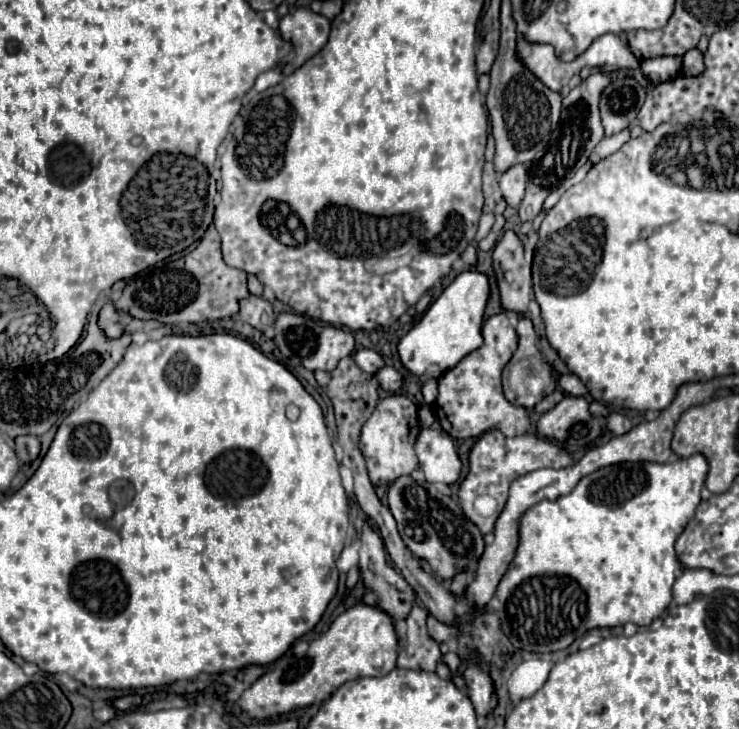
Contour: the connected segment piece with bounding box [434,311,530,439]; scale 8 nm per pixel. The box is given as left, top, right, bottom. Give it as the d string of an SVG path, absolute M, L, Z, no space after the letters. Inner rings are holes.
M502 311L488 317L482 331L482 347L466 355L454 369L446 371L438 379L438 399L434 403L434 409L442 429L454 439L476 439L488 429L500 429L506 437L516 437L528 433L530 429L526 409L508 403L500 385L502 369L518 347L518 335L506 314L507 311Z

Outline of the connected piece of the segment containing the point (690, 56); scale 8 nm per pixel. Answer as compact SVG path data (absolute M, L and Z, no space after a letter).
M690 49L684 55L684 65L682 65L682 73L684 75L700 75L704 71L704 61L702 61L702 53L698 49Z

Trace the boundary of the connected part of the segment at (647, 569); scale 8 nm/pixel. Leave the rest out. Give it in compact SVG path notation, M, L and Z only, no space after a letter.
M700 453L690 455L690 457L680 457L680 459L672 461L672 463L652 463L652 461L618 463L618 465L602 467L602 469L586 475L574 487L574 491L570 495L564 495L564 497L560 497L556 501L540 501L538 505L530 507L522 515L520 545L518 545L516 557L510 563L506 575L502 577L502 581L500 581L498 589L496 589L496 597L498 597L496 613L498 613L498 619L502 623L502 631L510 639L510 643L514 647L518 647L518 649L524 649L524 651L550 653L550 651L566 649L574 639L582 637L586 631L590 631L594 627L616 627L616 625L624 625L624 623L636 623L636 625L646 627L654 619L658 619L666 611L670 601L672 601L674 579L682 573L682 565L680 565L680 561L676 557L674 543L676 543L676 537L684 531L686 523L694 517L694 511L696 511L696 507L700 503L700 489L704 485L706 475L708 475L708 461Z

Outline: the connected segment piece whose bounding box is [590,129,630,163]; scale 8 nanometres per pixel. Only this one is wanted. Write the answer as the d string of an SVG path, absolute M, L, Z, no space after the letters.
M628 129L622 131L622 133L618 133L618 135L604 137L604 139L594 147L594 151L592 151L592 155L590 155L590 163L598 163L598 161L604 159L606 155L612 155L612 153L618 151L618 149L620 149L628 139L630 139Z

